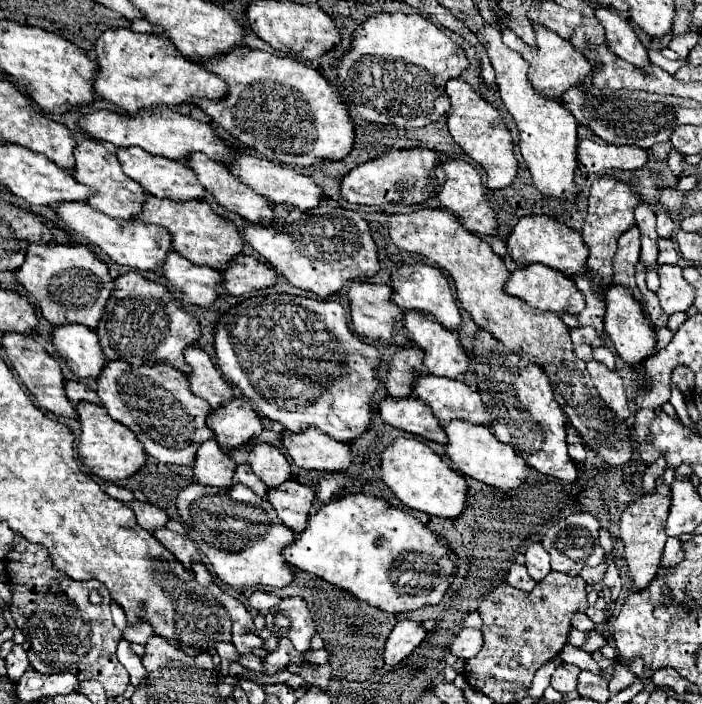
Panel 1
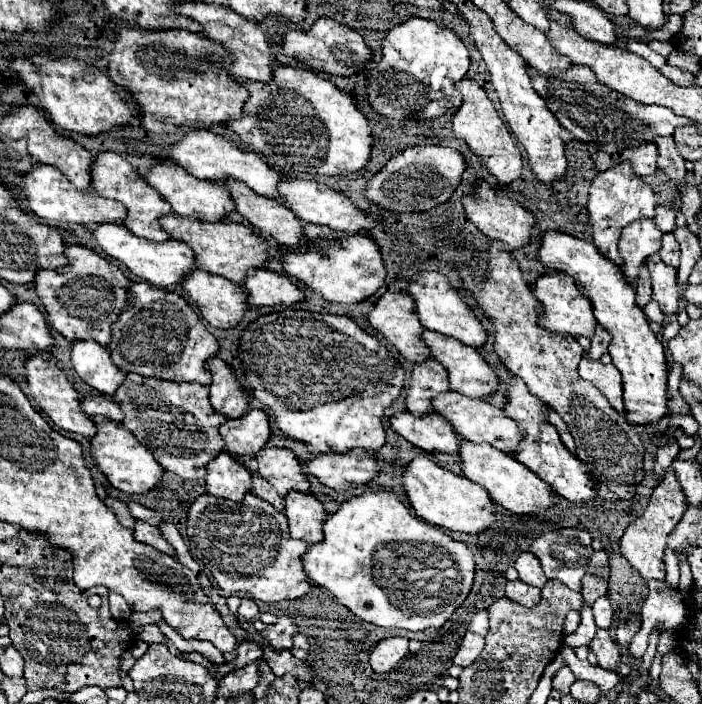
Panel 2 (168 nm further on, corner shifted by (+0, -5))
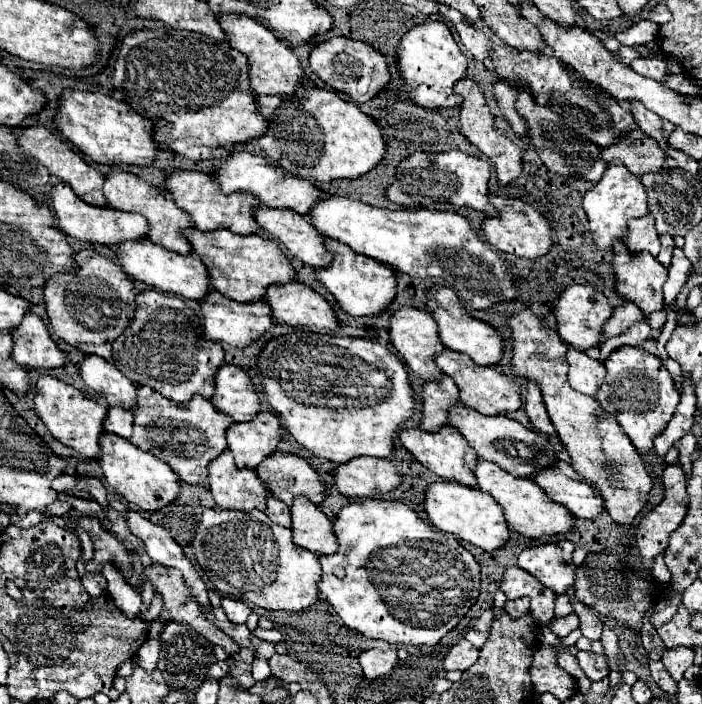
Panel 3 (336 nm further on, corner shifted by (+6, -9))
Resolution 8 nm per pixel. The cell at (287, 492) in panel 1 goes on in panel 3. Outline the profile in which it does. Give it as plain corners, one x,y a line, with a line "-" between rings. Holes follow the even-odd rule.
295,497
291,517
293,517
291,529
295,535
295,543
299,543
299,547
315,555
331,555
337,551
333,523
307,497

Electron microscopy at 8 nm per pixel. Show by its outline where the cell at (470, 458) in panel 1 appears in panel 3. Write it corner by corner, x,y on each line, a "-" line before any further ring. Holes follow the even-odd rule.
479,459
475,467
475,475
479,489
483,493
489,493
503,507
507,523
519,535
527,539
541,539
545,535
561,535
573,531
575,519
571,517
571,513
563,505
547,499
547,495
543,495
543,489
539,489
533,479
515,479
513,475
507,475
507,471
503,471
501,467
495,467
495,463
487,463
483,459

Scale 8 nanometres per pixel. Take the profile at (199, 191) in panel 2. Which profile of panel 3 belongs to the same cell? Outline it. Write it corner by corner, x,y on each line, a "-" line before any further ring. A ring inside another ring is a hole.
175,171
167,179
167,189
173,201
191,215
197,229
211,231
211,229
229,229
237,235
253,235
259,229
259,223
255,219
255,209
259,207
259,201
245,191
235,191
225,195
219,185
213,181
207,173
197,171

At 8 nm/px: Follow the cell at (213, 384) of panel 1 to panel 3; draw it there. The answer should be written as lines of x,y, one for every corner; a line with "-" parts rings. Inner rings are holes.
223,365
215,375
215,395
211,399
219,411
245,423
259,413
257,387
245,369
237,365

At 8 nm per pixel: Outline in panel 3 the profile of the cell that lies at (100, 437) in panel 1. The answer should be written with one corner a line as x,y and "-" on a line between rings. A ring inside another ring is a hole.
103,433
99,441
101,441
99,465
105,473
105,479
123,499
127,499
127,503
141,507
141,511
159,511
177,499
181,479
175,475
171,467
167,467
165,461
161,461
149,451
141,451
131,441
119,439
117,435
111,433

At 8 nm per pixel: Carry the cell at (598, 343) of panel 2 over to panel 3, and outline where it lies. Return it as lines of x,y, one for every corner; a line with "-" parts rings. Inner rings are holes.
621,303
615,309
613,317
605,323
603,337
605,339
607,337
615,337
615,335
623,333
627,327
631,327
633,323
641,321
641,319
645,319
645,315
643,315
643,311
639,311
639,307
635,307
635,303

